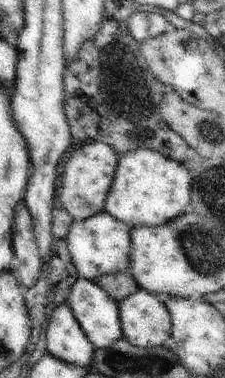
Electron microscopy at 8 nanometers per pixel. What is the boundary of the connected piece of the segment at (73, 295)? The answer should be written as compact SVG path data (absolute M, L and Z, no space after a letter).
M79 278L71 287L67 302L96 350L112 347L123 336L119 301L95 281Z

